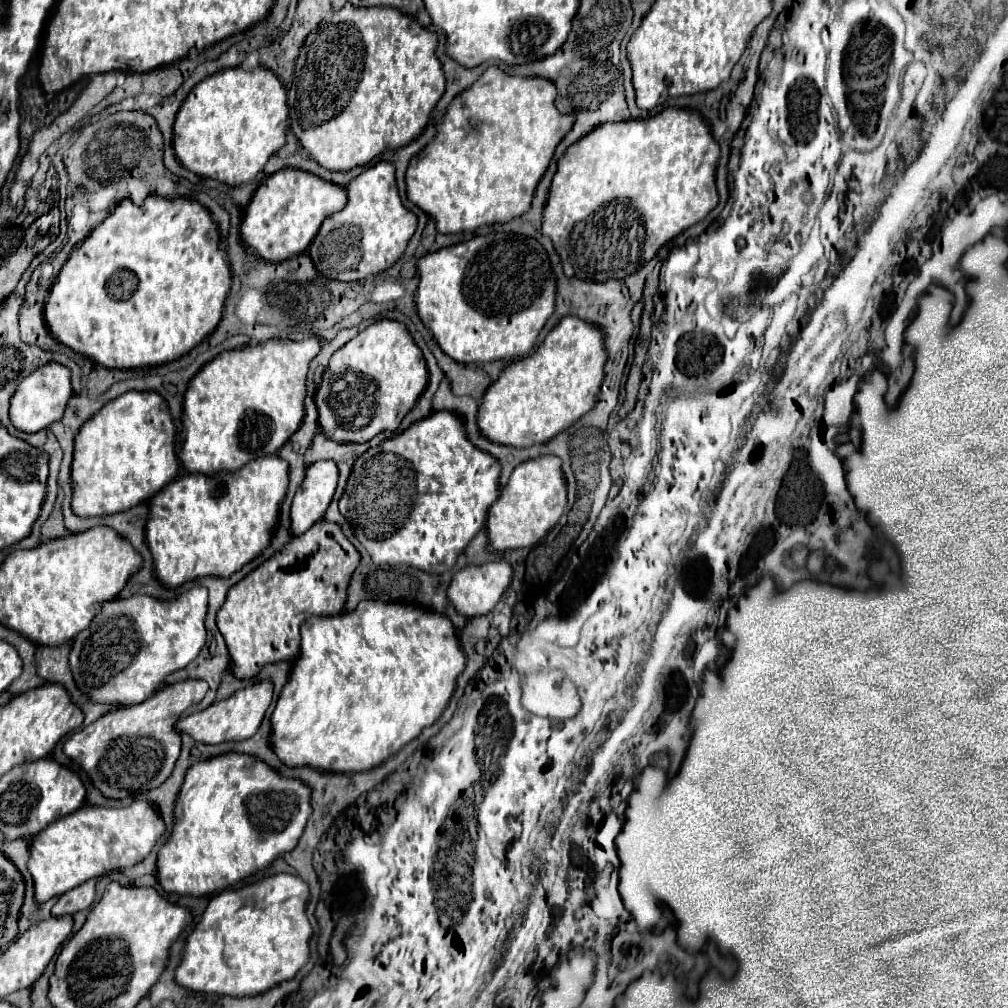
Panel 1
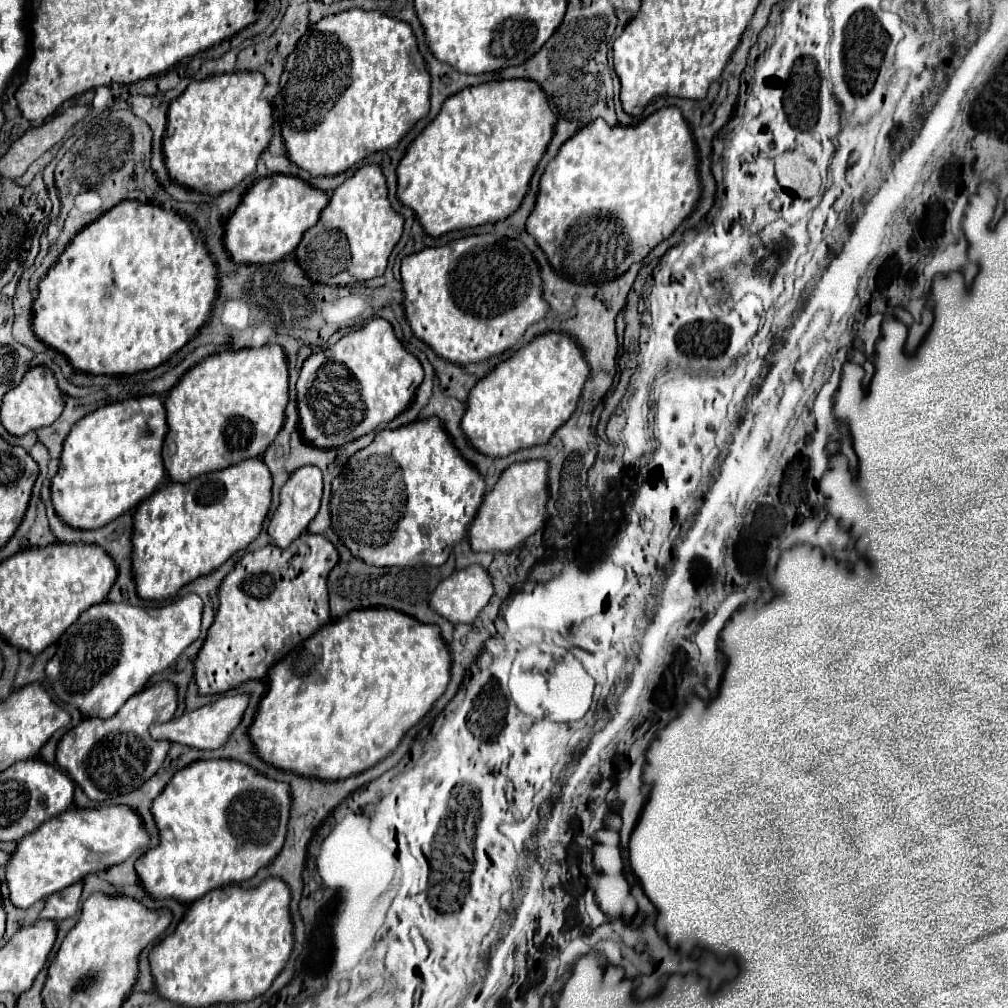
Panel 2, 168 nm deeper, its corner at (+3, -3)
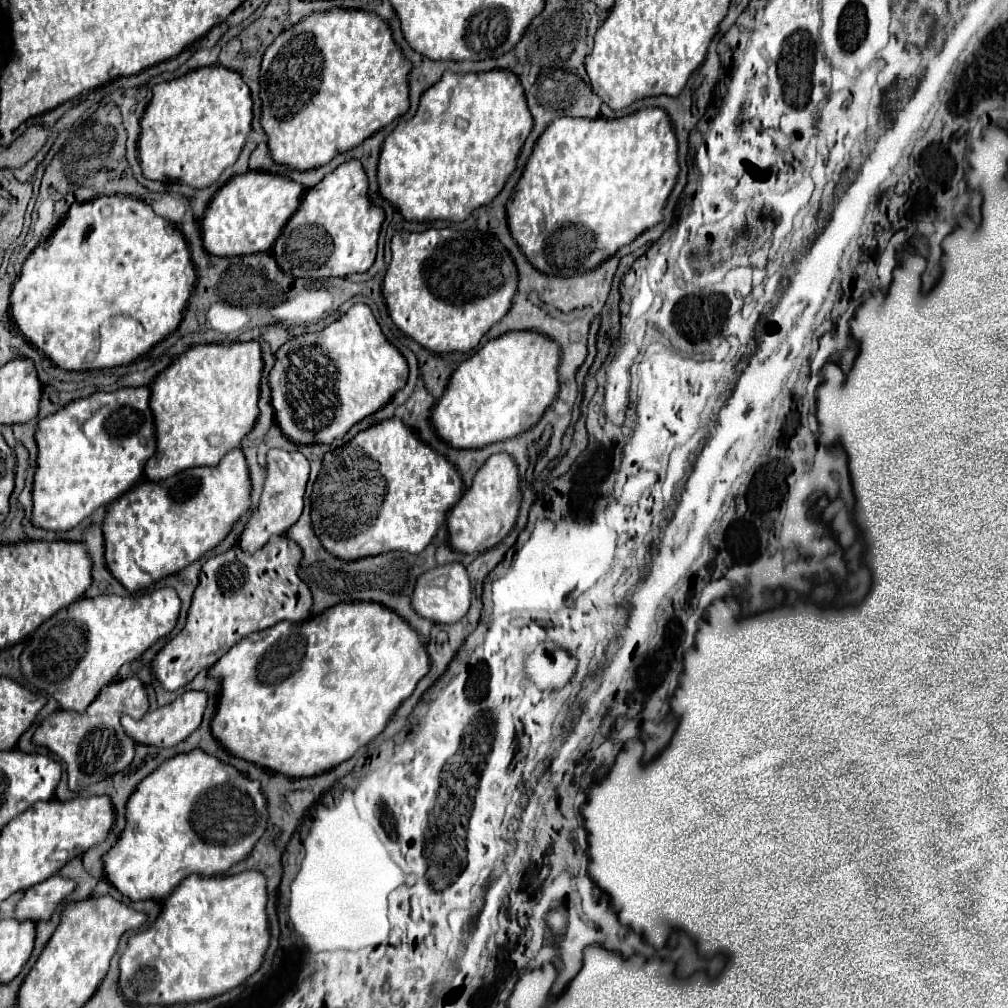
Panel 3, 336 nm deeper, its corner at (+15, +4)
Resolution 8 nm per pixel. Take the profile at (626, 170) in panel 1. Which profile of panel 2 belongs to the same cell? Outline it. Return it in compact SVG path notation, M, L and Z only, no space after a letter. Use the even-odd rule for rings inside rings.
M665 107L637 125L609 127L597 119L573 135L547 165L527 231L545 251L553 269L579 285L601 285L623 275L633 263L643 261L665 241L699 205L701 179L697 145L689 123L677 107Z

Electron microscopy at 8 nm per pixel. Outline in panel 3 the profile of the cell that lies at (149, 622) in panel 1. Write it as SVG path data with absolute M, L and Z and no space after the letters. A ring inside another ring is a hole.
M157 588L139 596L81 598L31 634L21 652L21 672L35 688L51 694L61 708L85 712L99 690L115 680L123 664L175 628L179 608L181 600L173 588Z

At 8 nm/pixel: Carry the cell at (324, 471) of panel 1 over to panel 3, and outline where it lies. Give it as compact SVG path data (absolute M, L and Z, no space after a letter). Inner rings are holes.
M271 448L267 452L267 476L263 484L263 494L259 500L257 510L251 514L247 520L237 546L243 550L259 550L273 534L285 534L289 526L297 522L303 510L303 494L305 494L305 484L309 480L309 460L301 452L287 452L281 448Z

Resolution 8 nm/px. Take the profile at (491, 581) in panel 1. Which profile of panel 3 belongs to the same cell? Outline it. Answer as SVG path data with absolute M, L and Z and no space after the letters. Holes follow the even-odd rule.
M455 562L455 564L437 566L437 568L421 574L417 578L411 602L413 602L413 610L417 610L417 616L429 618L435 624L459 622L467 614L469 604L471 604L471 584L469 584L465 566Z

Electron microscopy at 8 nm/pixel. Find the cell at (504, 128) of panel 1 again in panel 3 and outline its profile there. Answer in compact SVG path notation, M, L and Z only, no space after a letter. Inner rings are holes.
M511 70L455 74L445 72L437 84L423 92L417 114L401 122L383 142L377 182L379 194L401 210L407 220L463 222L473 210L489 204L515 170L517 154L533 128L521 82Z

